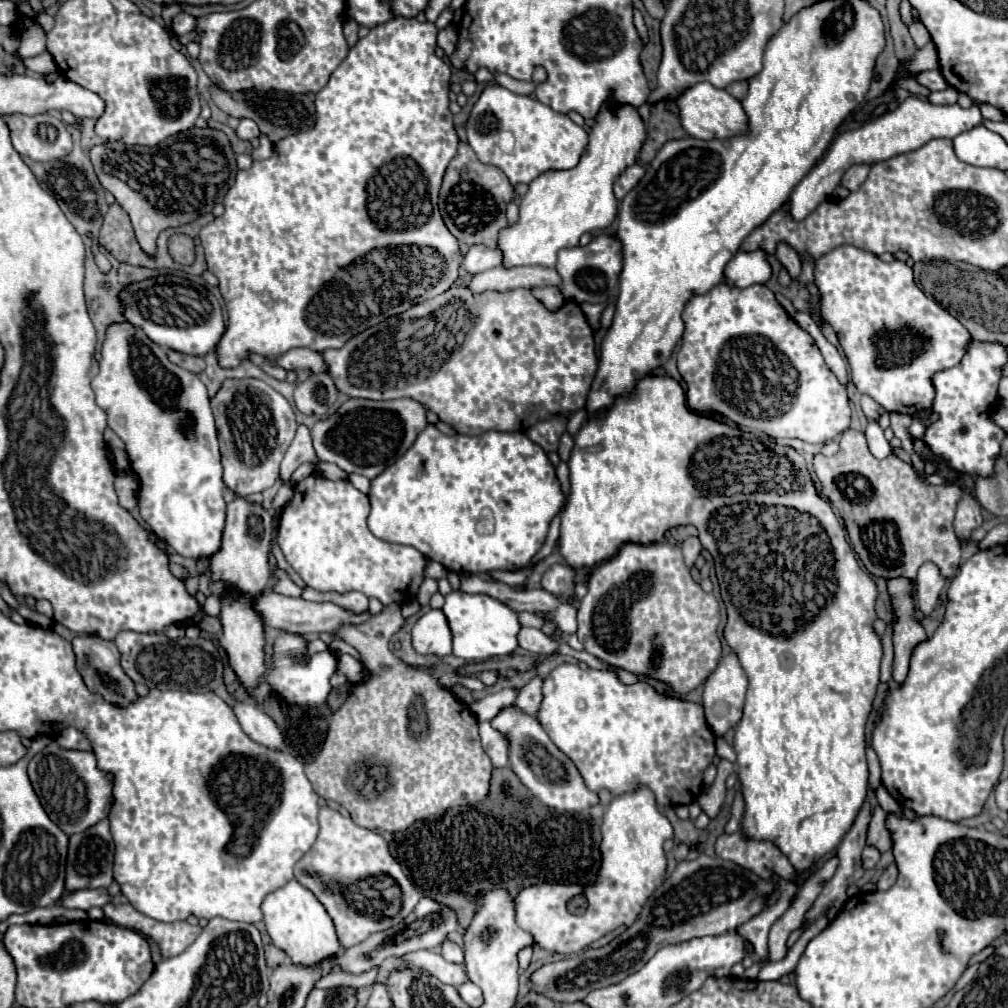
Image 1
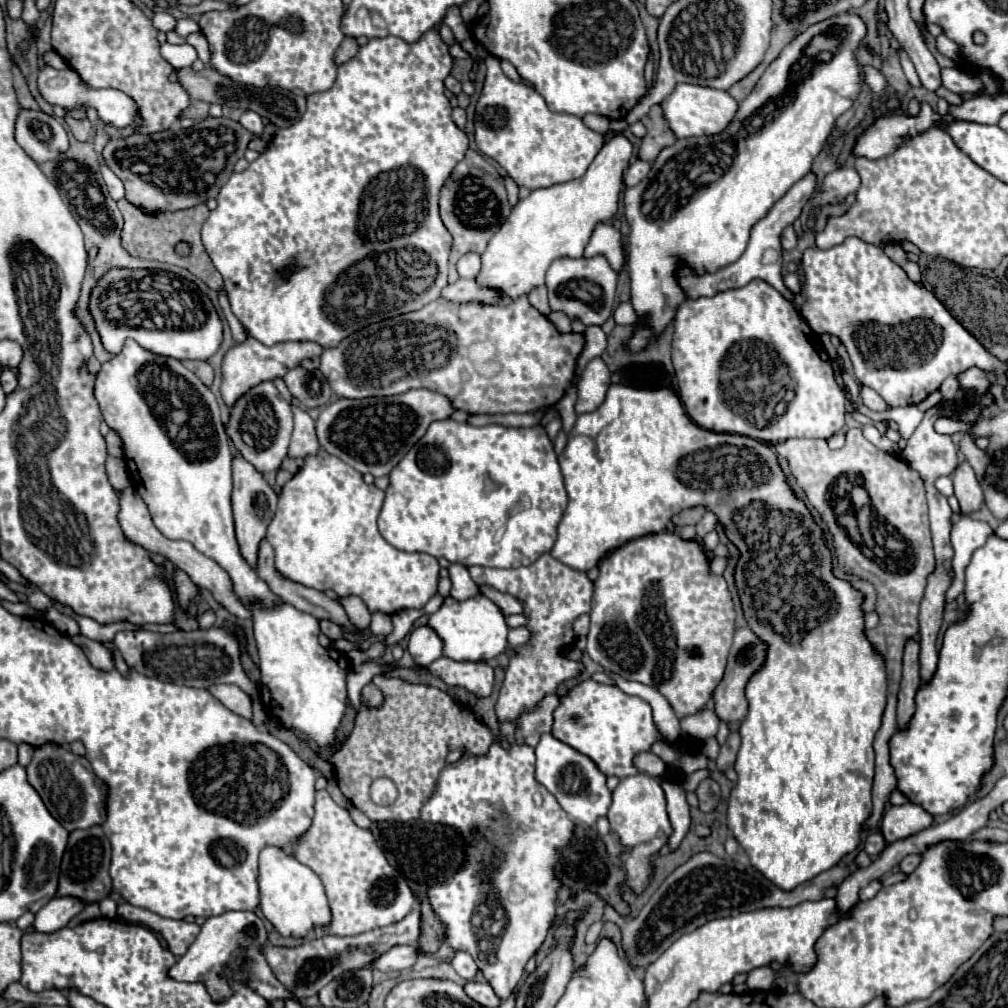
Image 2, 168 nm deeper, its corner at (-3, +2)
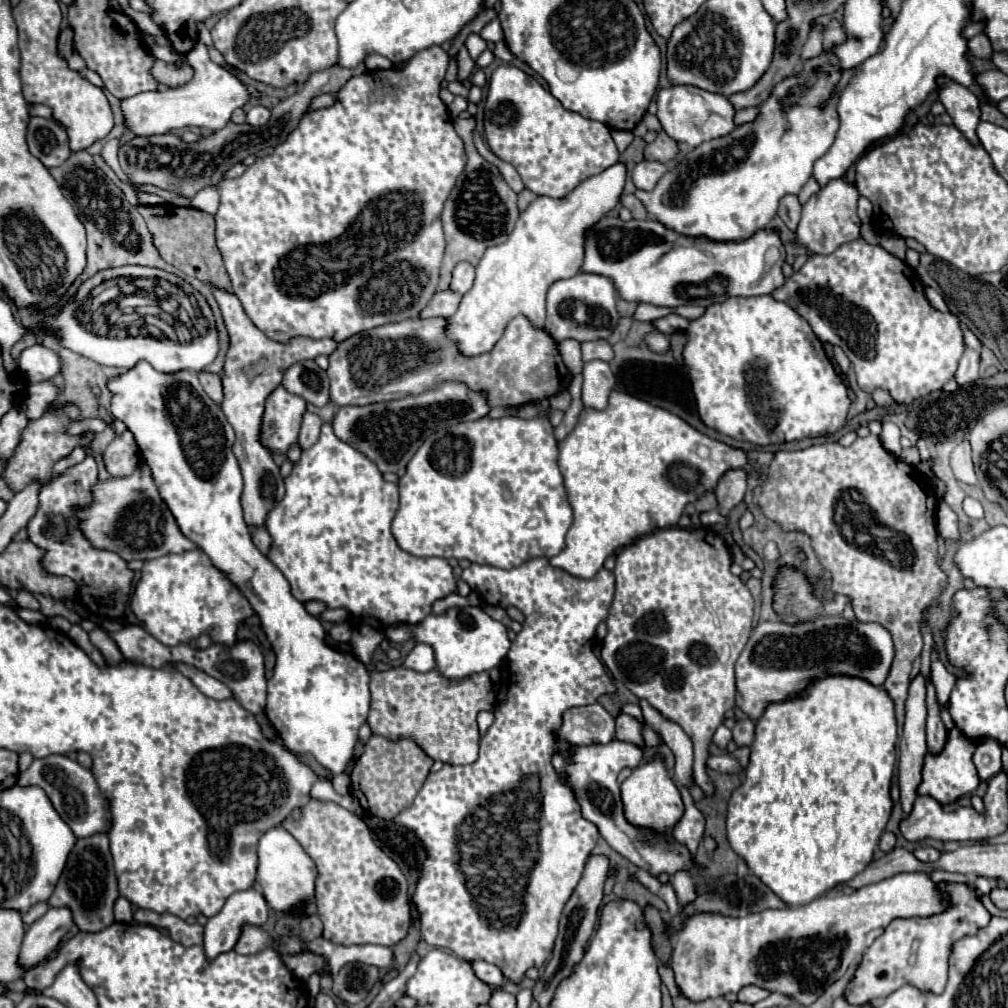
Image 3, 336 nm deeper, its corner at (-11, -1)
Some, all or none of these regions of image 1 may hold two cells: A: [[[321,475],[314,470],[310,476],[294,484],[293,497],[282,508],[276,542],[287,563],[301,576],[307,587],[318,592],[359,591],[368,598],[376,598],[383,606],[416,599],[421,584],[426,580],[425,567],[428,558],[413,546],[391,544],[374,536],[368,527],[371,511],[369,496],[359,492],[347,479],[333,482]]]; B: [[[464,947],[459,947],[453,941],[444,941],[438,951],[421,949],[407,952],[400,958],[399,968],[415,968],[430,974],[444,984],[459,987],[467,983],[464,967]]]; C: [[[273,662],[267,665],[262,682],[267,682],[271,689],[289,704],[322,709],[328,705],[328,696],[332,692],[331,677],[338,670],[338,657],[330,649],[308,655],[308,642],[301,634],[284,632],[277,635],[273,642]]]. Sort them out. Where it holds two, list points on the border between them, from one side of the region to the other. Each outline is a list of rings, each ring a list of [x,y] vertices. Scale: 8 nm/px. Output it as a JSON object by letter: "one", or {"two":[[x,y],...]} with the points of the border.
{"A":"one","B":{"two":[[438,951],[448,961],[463,965]]},"C":"one"}

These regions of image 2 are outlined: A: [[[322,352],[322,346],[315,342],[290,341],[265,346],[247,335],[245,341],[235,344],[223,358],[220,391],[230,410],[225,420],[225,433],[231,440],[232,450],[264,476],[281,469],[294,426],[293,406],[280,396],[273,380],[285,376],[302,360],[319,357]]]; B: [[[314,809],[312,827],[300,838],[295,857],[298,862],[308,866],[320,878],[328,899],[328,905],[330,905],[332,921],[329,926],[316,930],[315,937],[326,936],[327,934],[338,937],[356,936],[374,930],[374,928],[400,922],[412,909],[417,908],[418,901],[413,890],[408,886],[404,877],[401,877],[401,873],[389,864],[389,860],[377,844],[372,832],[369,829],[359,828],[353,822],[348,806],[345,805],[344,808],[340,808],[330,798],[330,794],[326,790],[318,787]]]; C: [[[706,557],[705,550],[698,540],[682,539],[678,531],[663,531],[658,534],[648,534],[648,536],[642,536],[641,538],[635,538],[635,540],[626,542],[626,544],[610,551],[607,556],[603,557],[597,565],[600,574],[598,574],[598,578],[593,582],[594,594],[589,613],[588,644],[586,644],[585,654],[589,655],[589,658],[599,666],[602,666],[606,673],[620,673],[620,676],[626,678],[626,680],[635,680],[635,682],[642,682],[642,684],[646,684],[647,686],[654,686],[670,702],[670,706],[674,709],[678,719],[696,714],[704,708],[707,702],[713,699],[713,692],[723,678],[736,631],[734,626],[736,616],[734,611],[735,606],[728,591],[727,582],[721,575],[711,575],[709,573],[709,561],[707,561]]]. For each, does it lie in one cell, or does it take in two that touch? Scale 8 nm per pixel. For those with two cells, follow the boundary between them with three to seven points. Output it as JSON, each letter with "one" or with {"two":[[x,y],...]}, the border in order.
{"A":{"two":[[272,381],[264,380],[251,386],[229,407]]},"B":"one","C":"one"}

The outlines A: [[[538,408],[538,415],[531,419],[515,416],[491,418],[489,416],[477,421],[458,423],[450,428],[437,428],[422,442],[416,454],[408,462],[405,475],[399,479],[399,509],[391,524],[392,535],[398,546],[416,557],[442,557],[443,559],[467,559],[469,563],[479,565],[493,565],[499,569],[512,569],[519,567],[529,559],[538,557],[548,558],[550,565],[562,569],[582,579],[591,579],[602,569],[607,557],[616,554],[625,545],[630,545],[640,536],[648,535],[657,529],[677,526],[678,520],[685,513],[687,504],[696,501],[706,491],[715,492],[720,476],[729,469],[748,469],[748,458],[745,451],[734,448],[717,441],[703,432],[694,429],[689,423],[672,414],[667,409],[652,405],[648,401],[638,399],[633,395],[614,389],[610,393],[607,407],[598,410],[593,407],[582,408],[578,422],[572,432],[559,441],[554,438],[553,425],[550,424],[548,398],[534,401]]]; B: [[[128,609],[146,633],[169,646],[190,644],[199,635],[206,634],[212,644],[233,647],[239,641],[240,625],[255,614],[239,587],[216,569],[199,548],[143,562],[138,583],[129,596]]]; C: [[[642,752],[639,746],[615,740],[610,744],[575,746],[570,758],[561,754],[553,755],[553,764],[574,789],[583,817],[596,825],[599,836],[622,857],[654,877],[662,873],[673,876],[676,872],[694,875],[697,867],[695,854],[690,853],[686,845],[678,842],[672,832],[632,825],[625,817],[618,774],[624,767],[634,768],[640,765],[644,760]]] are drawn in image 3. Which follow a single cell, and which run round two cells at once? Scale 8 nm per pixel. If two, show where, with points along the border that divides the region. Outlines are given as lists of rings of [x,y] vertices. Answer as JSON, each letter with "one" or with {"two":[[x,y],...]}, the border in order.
{"A":{"two":[[559,442],[557,466],[572,520],[564,537],[565,544],[548,559]]},"B":"one","C":"one"}

